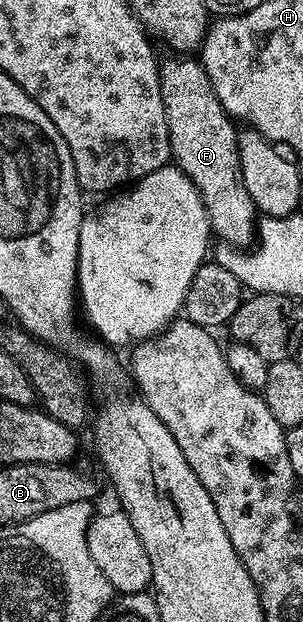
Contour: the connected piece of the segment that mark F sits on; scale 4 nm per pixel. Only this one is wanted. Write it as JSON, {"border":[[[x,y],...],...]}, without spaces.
{"border":[[[169,56],[160,63],[159,92],[163,96],[163,108],[167,116],[167,132],[169,133],[169,152],[172,161],[180,168],[181,173],[189,177],[195,184],[197,197],[203,200],[207,208],[207,226],[221,237],[226,246],[249,248],[254,245],[259,225],[259,211],[247,192],[247,184],[243,184],[241,157],[239,156],[239,133],[234,119],[223,108],[223,104],[215,96],[211,88],[211,80],[207,80],[207,72],[200,61],[193,56]]]}

